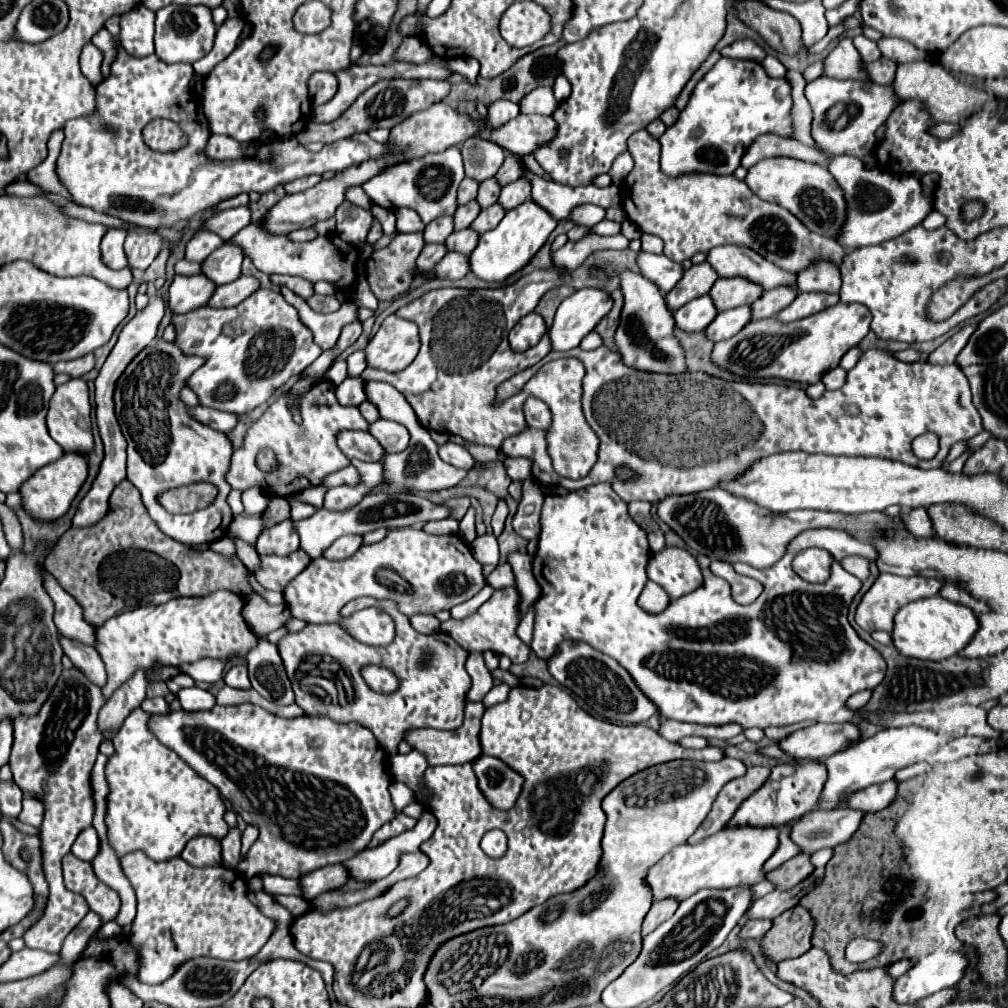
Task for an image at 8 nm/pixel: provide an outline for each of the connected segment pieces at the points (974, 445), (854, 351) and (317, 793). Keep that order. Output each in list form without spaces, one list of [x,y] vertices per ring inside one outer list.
[[[981,432],[981,434],[977,434],[977,436],[973,436],[971,440],[967,440],[967,452],[977,452],[987,440],[991,438],[991,434],[989,432]]]
[[[853,346],[853,348],[843,356],[843,360],[841,360],[839,366],[841,366],[843,370],[851,370],[851,368],[857,364],[859,356],[861,356],[861,348],[859,348],[859,346]]]
[[[215,704],[211,710],[203,710],[203,712],[171,710],[167,714],[153,714],[151,720],[149,720],[149,730],[159,738],[161,744],[165,744],[173,752],[177,752],[199,776],[203,776],[207,782],[217,786],[221,796],[227,798],[233,804],[235,812],[247,824],[255,824],[259,828],[259,838],[249,848],[249,852],[245,856],[241,856],[241,862],[239,862],[241,868],[261,868],[261,872],[279,874],[279,876],[285,876],[285,878],[299,878],[299,876],[303,876],[307,872],[313,872],[317,868],[323,868],[323,866],[329,866],[329,864],[337,864],[337,862],[343,862],[343,860],[355,856],[357,852],[367,848],[367,844],[371,842],[373,834],[387,820],[391,820],[395,816],[395,808],[391,804],[389,790],[387,790],[387,786],[391,784],[391,778],[385,774],[387,754],[377,744],[375,736],[361,724],[355,724],[355,722],[337,724],[337,722],[333,722],[329,718],[315,718],[315,716],[299,716],[295,720],[283,720],[283,718],[277,718],[277,716],[269,714],[267,710],[263,710],[263,708],[255,706],[255,704],[239,704],[239,706],[219,706],[219,704]]]

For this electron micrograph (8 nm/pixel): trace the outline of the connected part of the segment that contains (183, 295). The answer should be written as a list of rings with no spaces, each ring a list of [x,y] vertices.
[[[203,274],[175,276],[167,294],[169,310],[173,314],[181,314],[181,312],[191,312],[195,308],[201,308],[207,304],[213,290],[215,284],[211,284],[211,280],[207,280],[207,276]]]

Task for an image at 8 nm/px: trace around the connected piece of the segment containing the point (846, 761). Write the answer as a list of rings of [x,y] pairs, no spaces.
[[[885,728],[881,732],[877,732],[875,736],[861,740],[833,756],[829,756],[823,764],[827,768],[827,782],[823,788],[823,796],[821,796],[821,804],[819,808],[823,808],[823,800],[827,800],[829,804],[837,804],[843,796],[863,790],[871,784],[881,784],[887,782],[895,776],[897,770],[915,764],[919,760],[925,760],[929,754],[933,754],[941,744],[945,744],[949,740],[949,736],[925,730],[925,728],[909,728],[909,730],[897,730],[897,728]]]

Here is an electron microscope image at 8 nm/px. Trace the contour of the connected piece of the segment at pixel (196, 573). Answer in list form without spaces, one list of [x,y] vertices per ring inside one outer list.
[[[123,480],[121,484],[115,486],[109,498],[109,512],[99,524],[91,528],[69,528],[59,538],[51,554],[45,558],[45,570],[51,572],[57,578],[57,582],[81,604],[85,620],[95,626],[103,624],[111,616],[117,616],[137,606],[163,604],[179,596],[203,596],[203,594],[211,594],[213,588],[225,588],[241,596],[253,594],[253,590],[245,582],[247,572],[239,560],[227,560],[215,554],[213,550],[207,550],[207,560],[205,560],[205,552],[165,536],[149,518],[147,510],[139,500],[137,488],[129,480]]]

